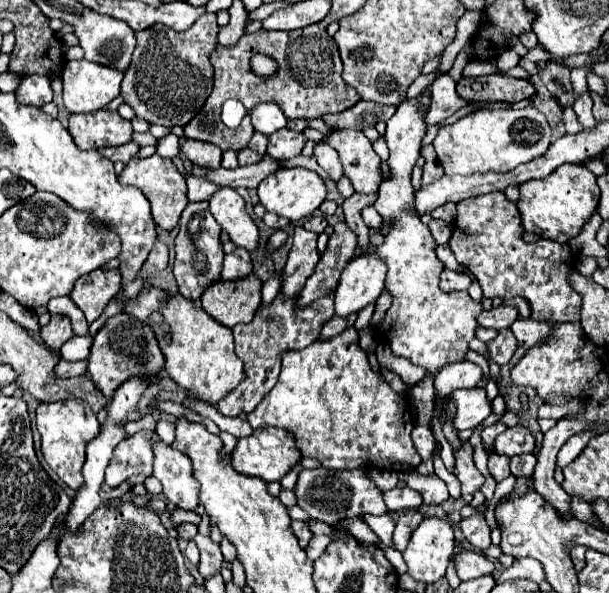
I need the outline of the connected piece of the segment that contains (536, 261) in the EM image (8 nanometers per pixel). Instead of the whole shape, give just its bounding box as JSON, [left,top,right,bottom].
[450,191,580,321]

